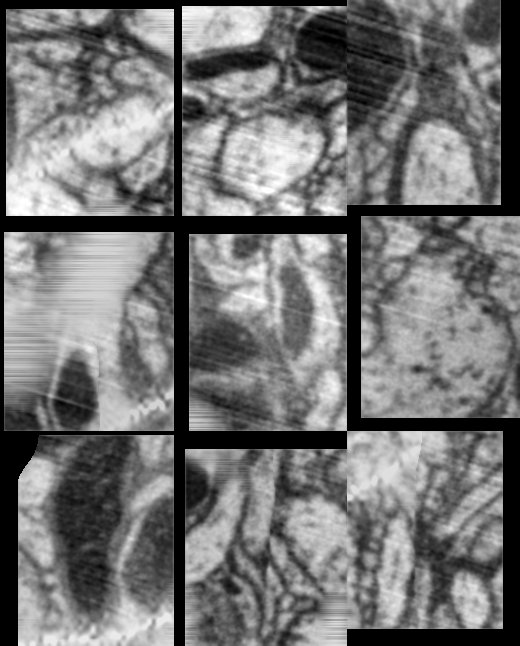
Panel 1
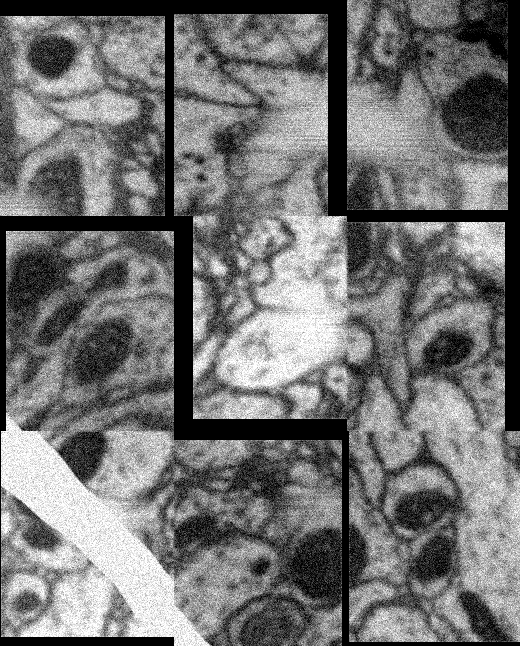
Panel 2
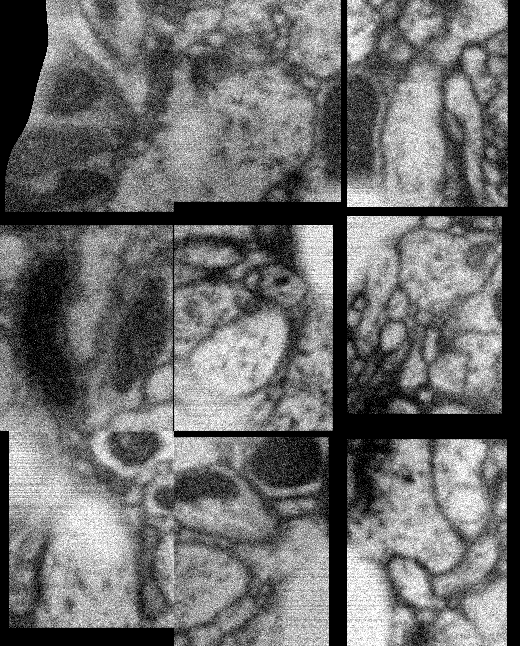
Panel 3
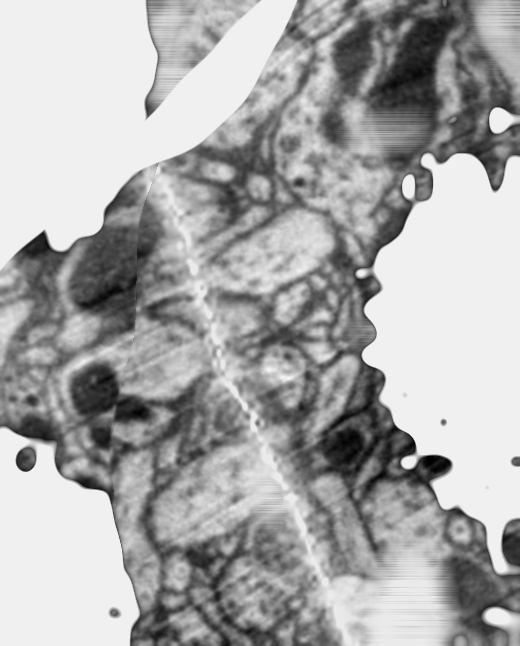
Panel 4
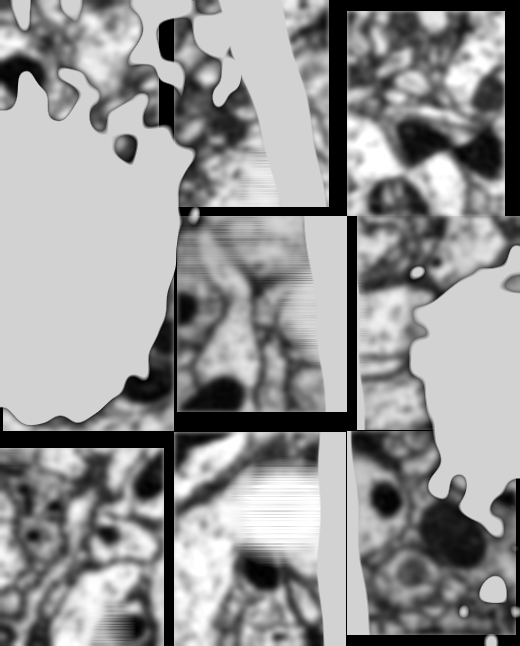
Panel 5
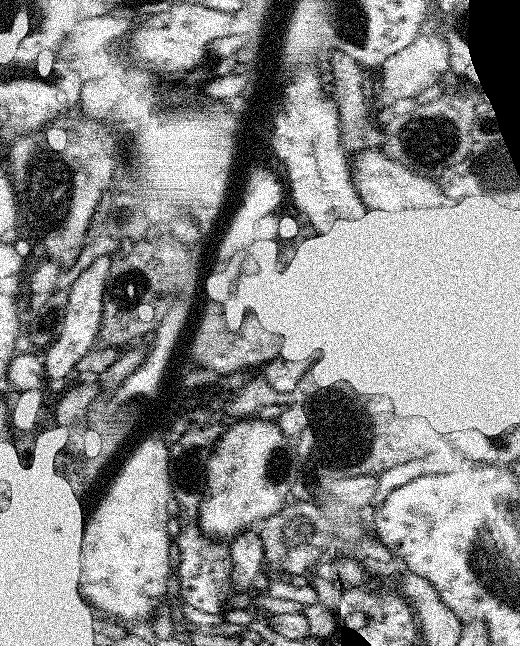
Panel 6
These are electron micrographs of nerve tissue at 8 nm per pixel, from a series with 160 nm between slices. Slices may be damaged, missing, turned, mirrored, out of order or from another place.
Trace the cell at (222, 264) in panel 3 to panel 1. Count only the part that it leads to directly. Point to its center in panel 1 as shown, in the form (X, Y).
(65, 50)

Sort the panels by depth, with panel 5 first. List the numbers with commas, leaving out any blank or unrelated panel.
5, 6, 2, 4, 1, 3

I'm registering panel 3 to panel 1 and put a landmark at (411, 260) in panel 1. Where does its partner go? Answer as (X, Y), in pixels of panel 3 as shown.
(218, 22)

